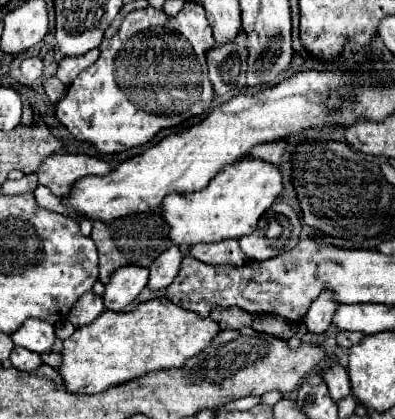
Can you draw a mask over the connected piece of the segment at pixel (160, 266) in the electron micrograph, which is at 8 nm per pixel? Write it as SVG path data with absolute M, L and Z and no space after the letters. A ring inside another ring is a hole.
M171 246L167 252L163 252L151 266L149 266L149 280L147 280L147 288L149 290L161 290L161 288L167 288L177 272L179 272L179 266L181 266L181 258L183 258L183 252L181 248L177 246Z

